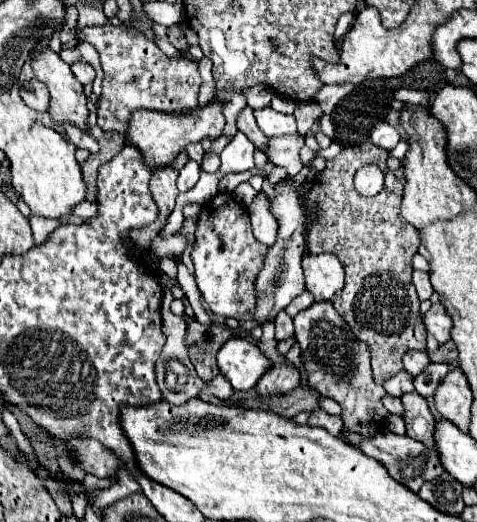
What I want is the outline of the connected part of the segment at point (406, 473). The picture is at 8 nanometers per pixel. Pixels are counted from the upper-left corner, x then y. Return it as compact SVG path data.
M383 429L383 431L379 431L373 439L361 439L361 437L357 437L357 435L349 435L349 441L351 441L355 447L359 447L365 455L369 455L369 457L377 459L379 463L383 463L395 481L403 483L405 487L409 487L409 489L415 491L415 493L421 489L421 485L423 485L425 481L431 481L431 479L439 477L439 475L445 471L443 465L441 465L439 451L437 451L435 447L429 449L427 445L423 445L423 443L419 443L419 441L407 437L407 435L401 437L401 435L395 435L395 433L387 431L387 429Z

